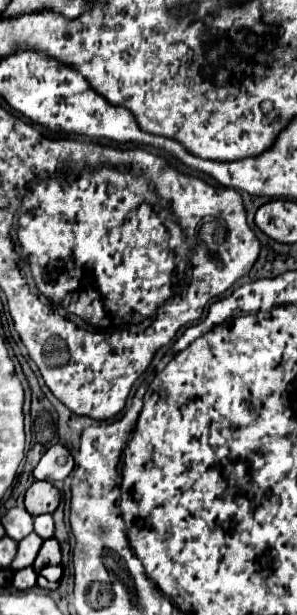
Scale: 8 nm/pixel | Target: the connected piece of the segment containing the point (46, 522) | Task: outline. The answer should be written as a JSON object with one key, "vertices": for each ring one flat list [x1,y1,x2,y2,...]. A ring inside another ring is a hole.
{"vertices":[[41,514,35,518,35,532,47,540,53,538,53,516,51,514]]}

